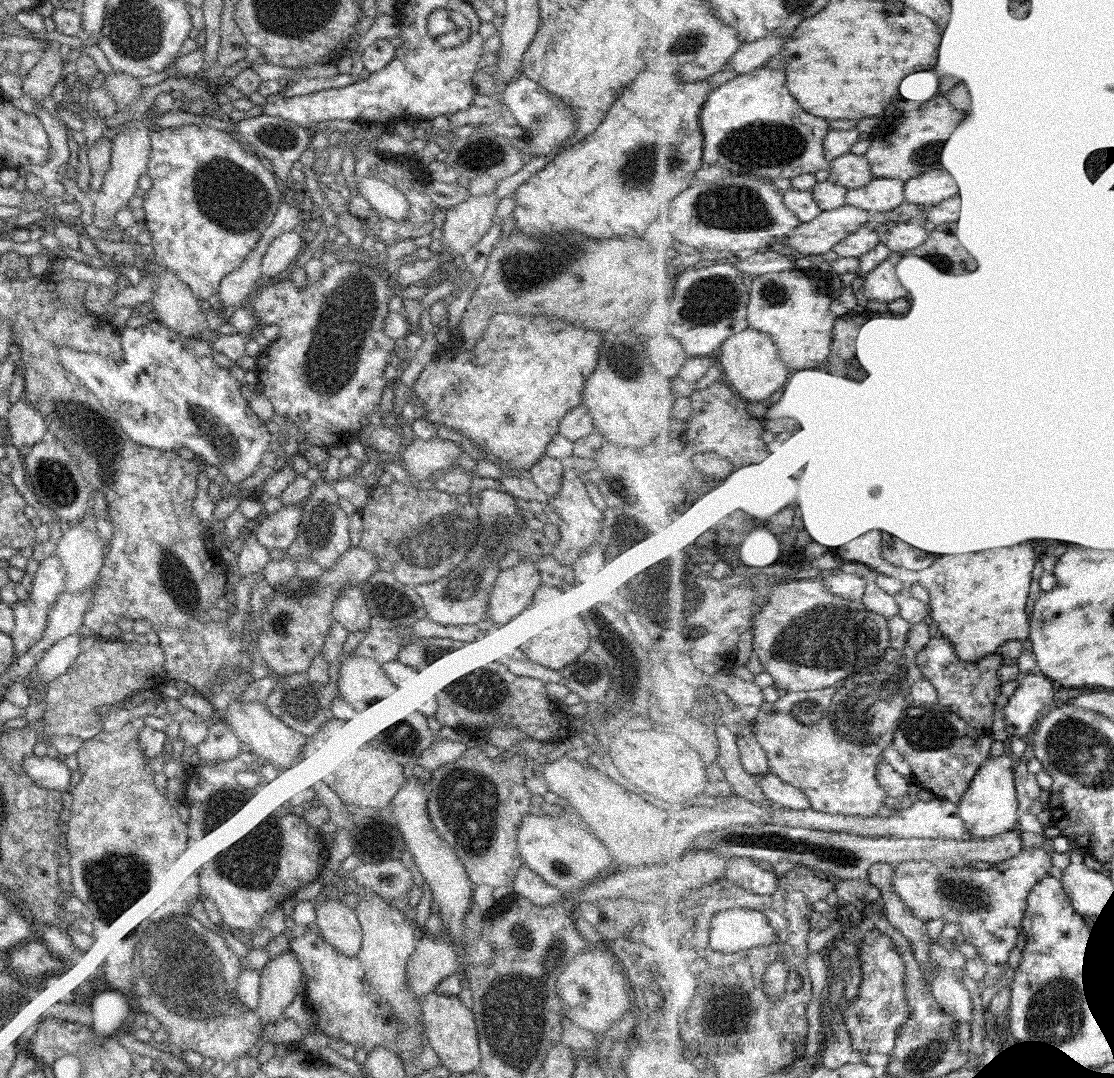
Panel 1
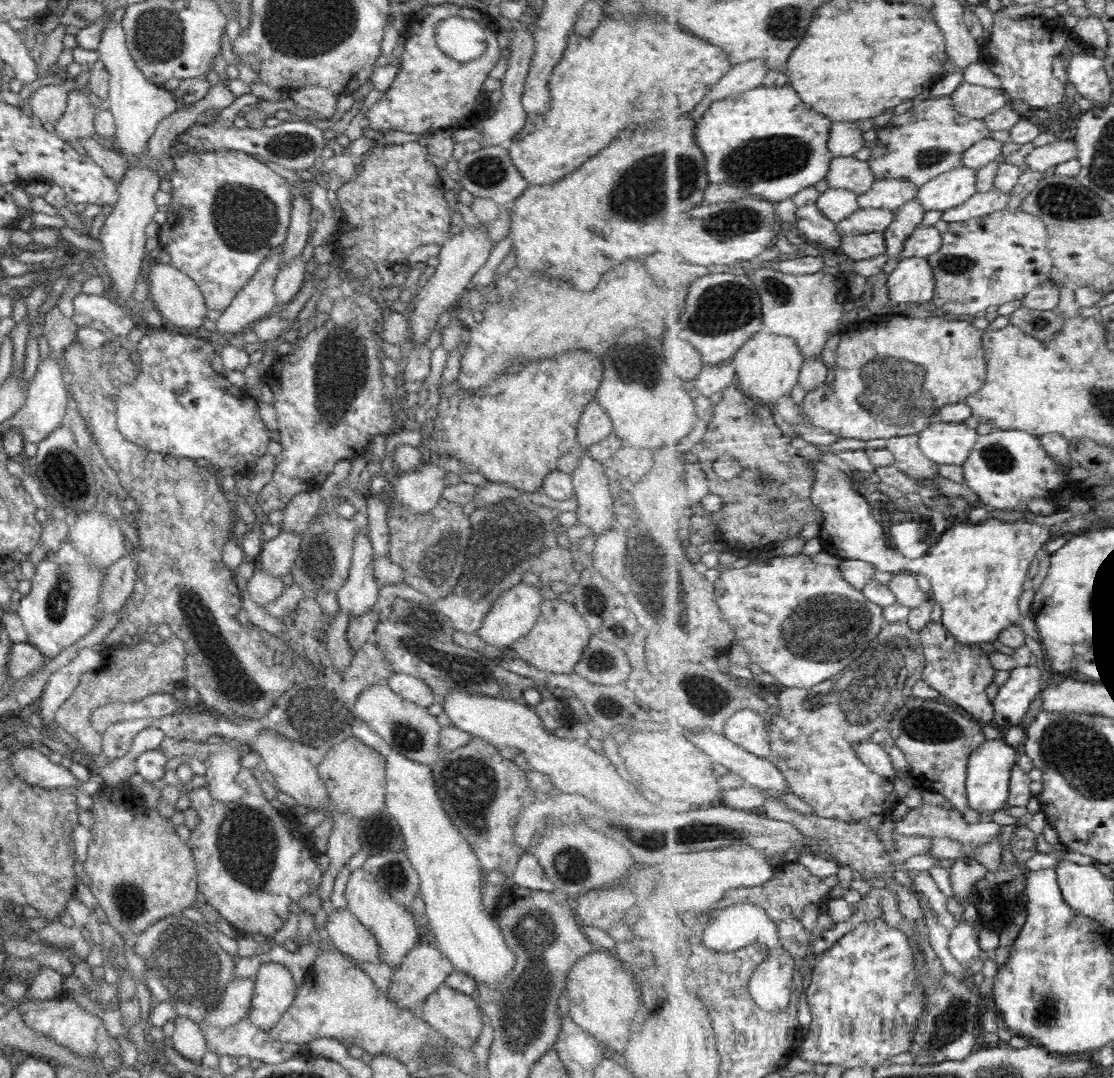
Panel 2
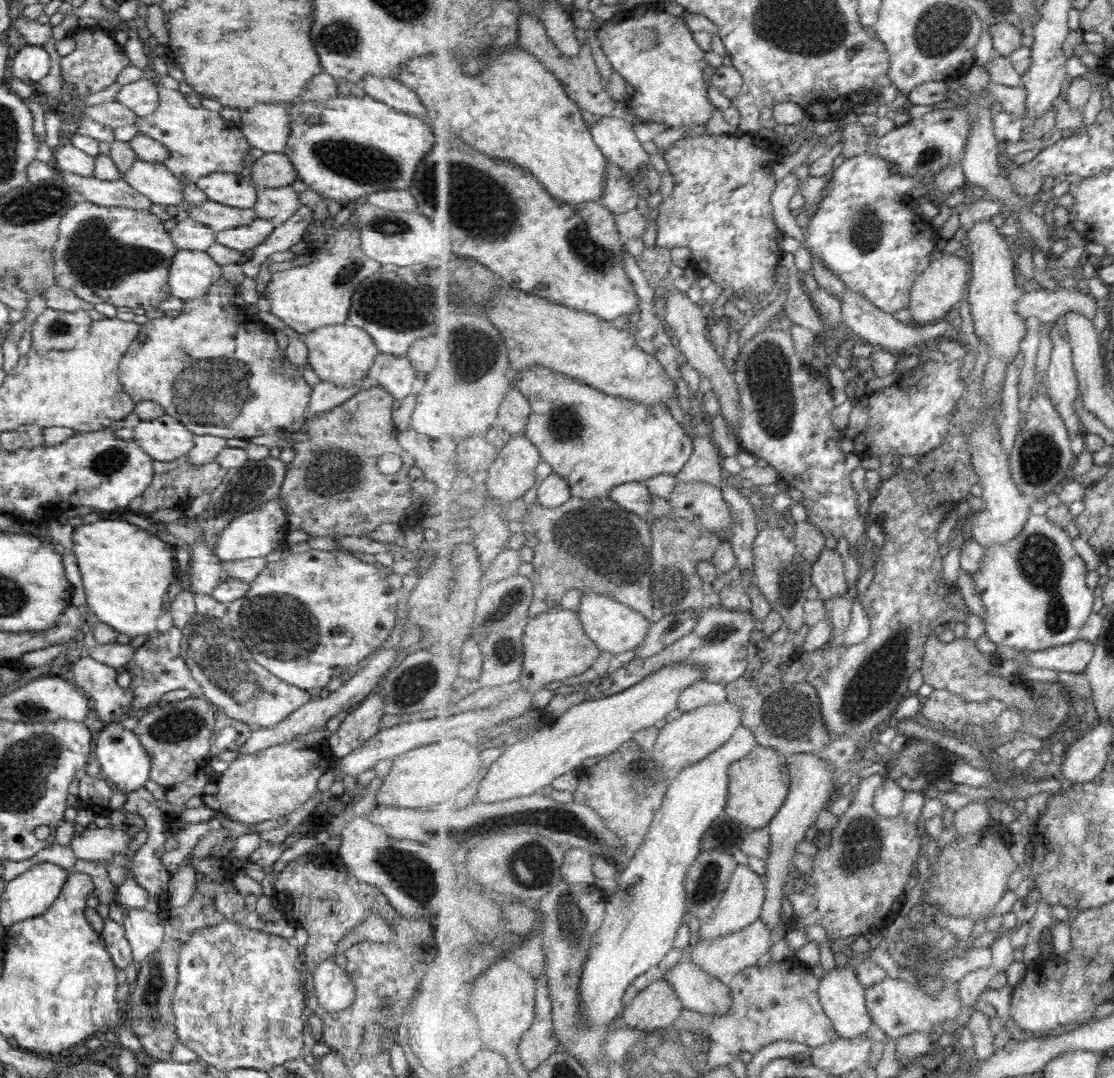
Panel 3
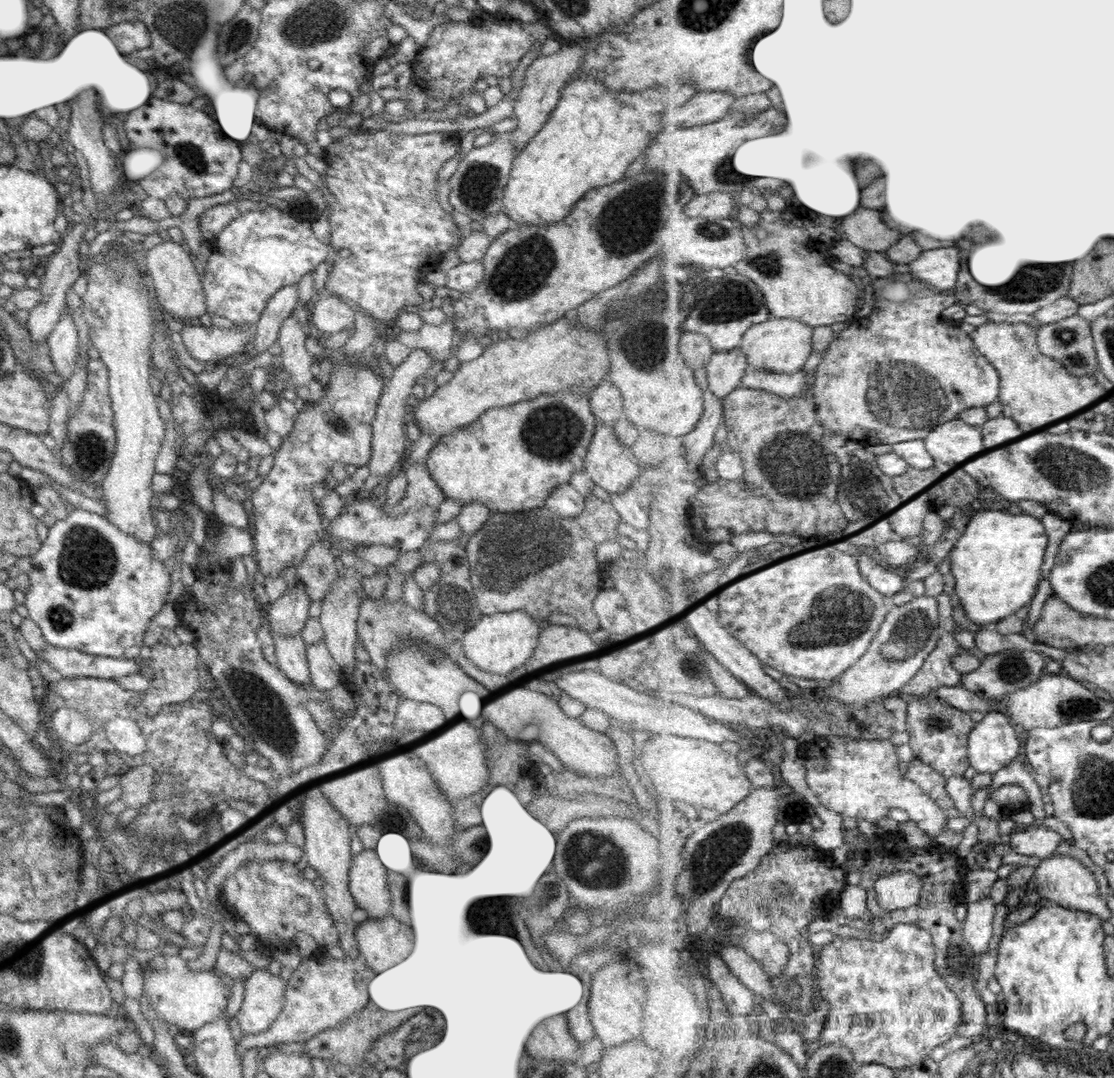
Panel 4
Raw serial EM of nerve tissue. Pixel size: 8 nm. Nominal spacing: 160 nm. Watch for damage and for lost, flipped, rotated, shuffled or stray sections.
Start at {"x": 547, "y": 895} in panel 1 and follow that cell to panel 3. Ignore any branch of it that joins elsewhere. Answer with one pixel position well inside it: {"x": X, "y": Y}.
{"x": 577, "y": 866}

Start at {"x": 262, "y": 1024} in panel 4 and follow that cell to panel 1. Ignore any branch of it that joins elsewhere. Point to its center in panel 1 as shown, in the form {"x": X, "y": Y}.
{"x": 279, "y": 979}

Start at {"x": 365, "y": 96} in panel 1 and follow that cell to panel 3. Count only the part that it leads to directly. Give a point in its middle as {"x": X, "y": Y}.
{"x": 669, "y": 82}

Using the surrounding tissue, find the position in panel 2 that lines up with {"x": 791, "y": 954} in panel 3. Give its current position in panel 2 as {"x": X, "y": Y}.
{"x": 322, "y": 954}

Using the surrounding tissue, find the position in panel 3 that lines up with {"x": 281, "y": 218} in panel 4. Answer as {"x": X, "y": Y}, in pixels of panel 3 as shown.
{"x": 833, "y": 216}

